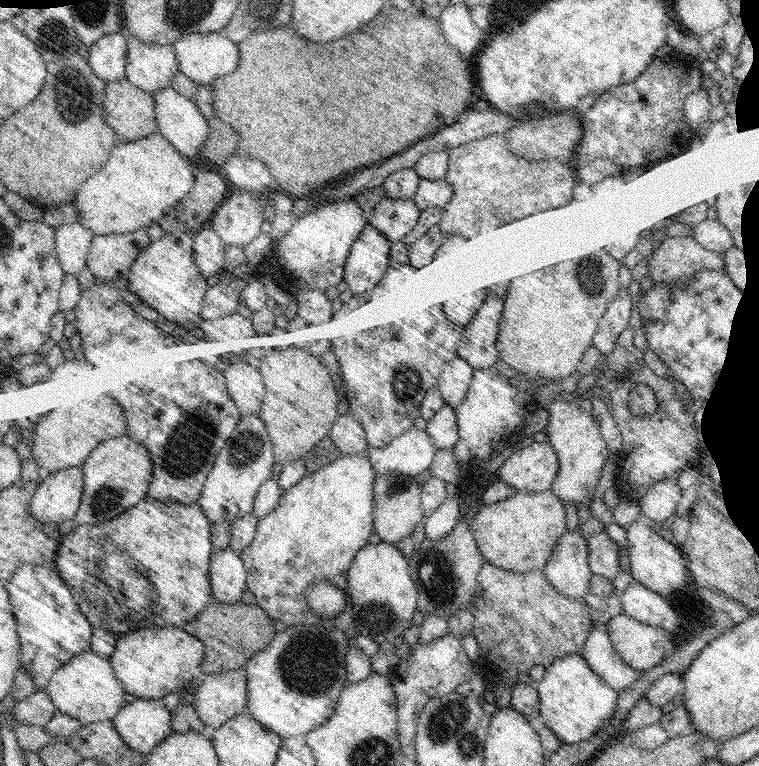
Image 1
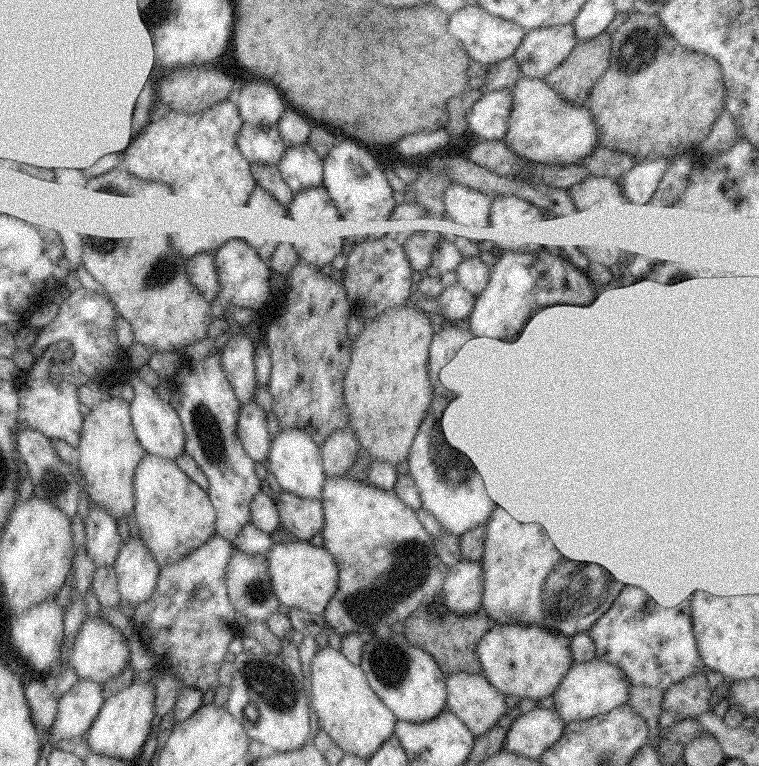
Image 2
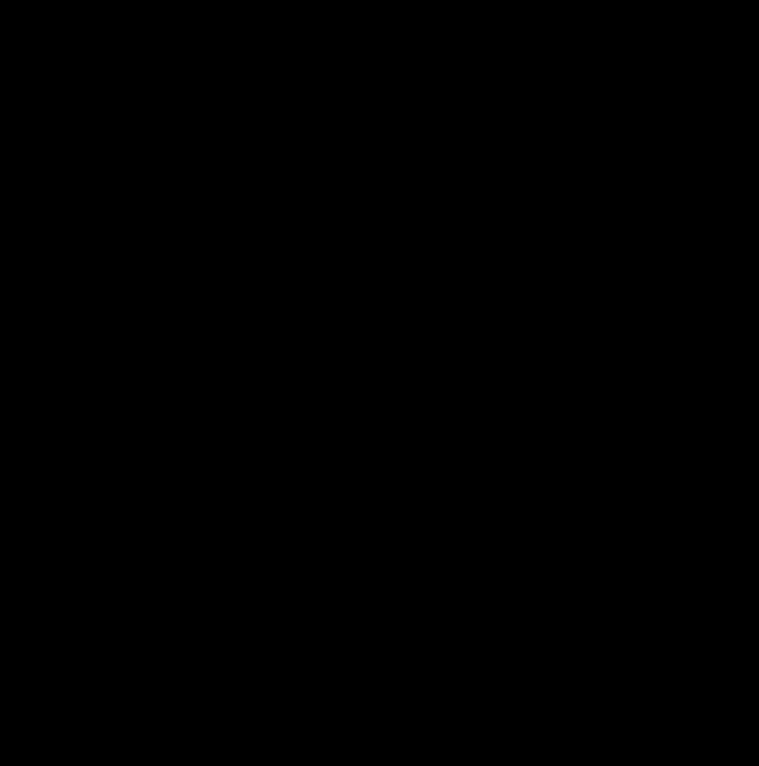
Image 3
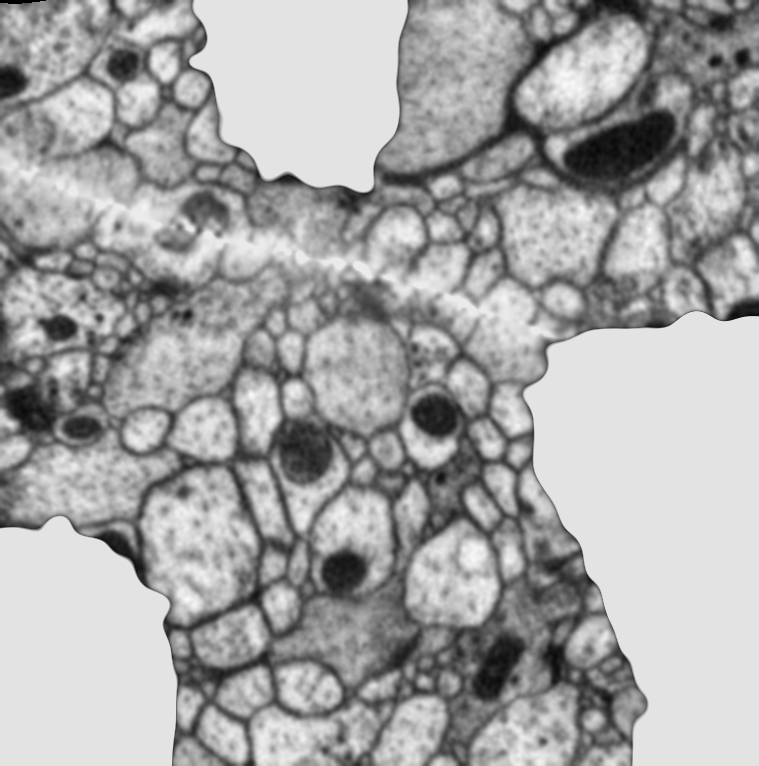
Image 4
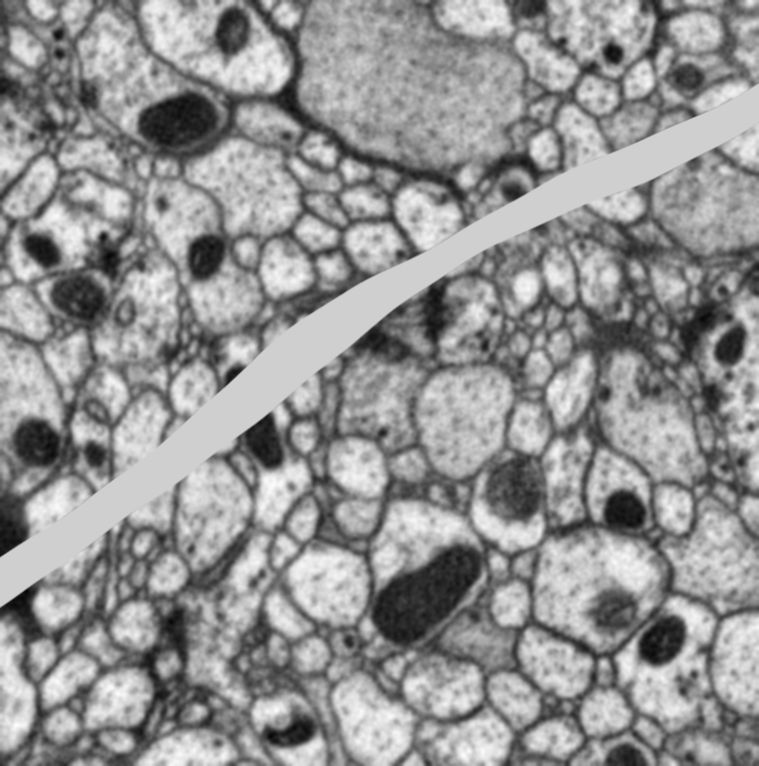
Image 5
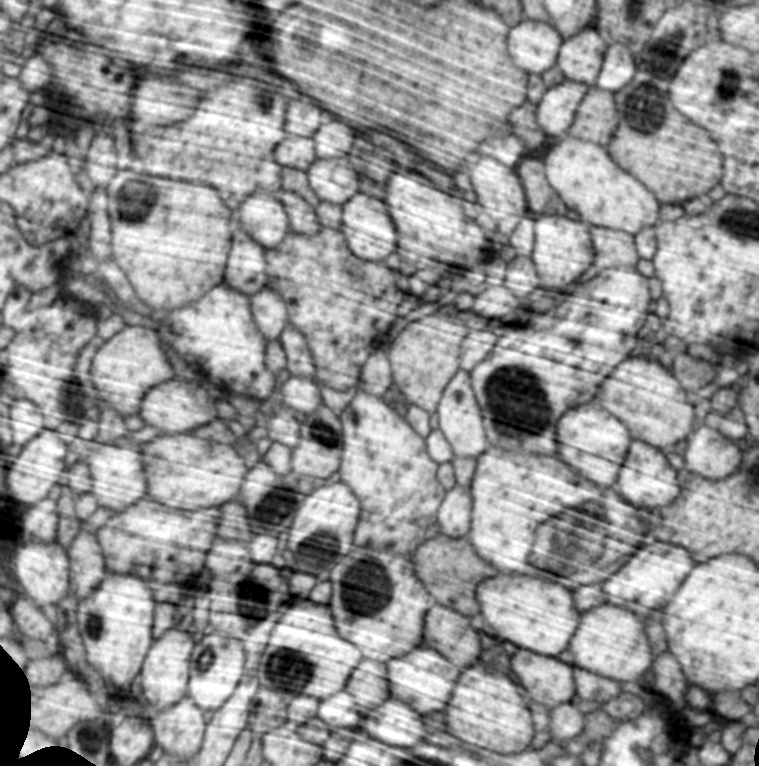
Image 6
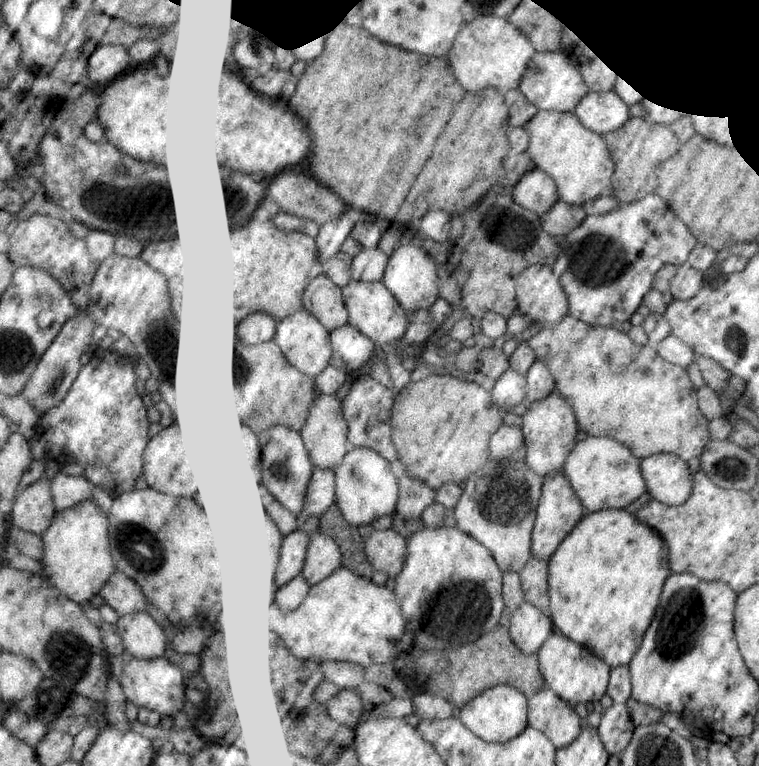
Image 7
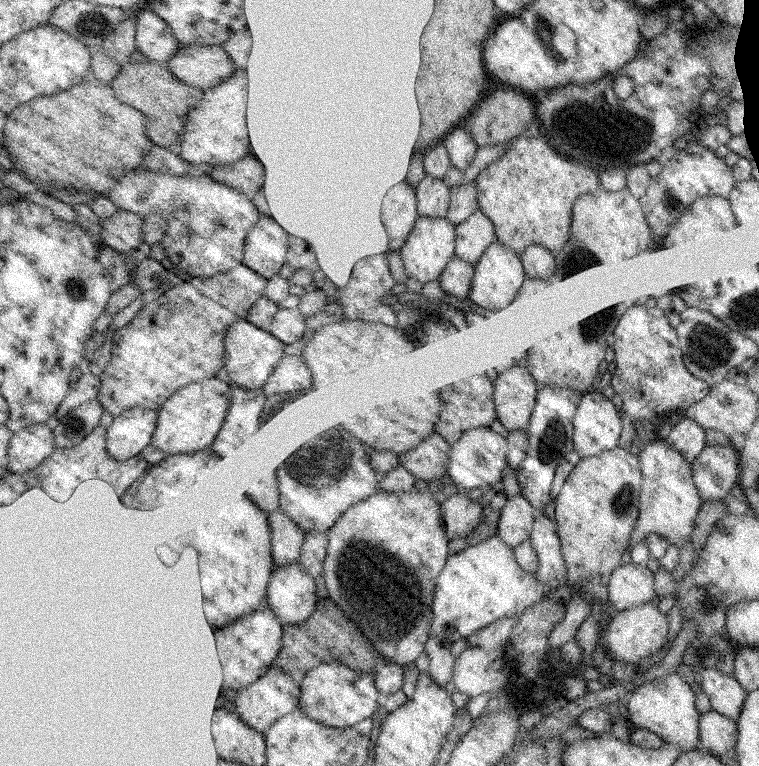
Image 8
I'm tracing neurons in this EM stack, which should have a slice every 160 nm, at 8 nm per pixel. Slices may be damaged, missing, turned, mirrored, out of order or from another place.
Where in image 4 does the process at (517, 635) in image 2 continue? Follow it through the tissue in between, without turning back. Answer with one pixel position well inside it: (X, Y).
(243, 636)

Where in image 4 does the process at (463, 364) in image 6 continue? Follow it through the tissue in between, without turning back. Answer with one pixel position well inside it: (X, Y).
(297, 401)

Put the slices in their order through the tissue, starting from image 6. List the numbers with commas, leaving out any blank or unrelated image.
6, 1, 2, 5, 8, 7, 4

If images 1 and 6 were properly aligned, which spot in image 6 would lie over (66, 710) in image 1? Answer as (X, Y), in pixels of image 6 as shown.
(619, 677)

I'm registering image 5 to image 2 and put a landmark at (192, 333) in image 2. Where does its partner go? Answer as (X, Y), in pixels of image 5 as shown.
(232, 302)

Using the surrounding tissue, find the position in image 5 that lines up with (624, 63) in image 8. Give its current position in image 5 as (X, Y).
(167, 61)

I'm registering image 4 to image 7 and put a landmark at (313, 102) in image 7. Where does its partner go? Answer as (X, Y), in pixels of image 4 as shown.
(510, 51)

